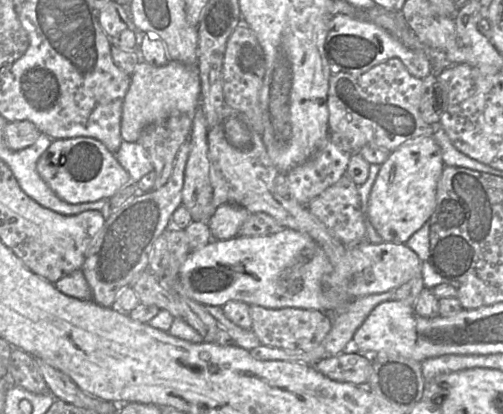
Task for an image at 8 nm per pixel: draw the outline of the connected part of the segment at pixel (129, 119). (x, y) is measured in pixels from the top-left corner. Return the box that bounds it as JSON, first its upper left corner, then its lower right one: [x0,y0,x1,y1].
[121,61,200,142]

